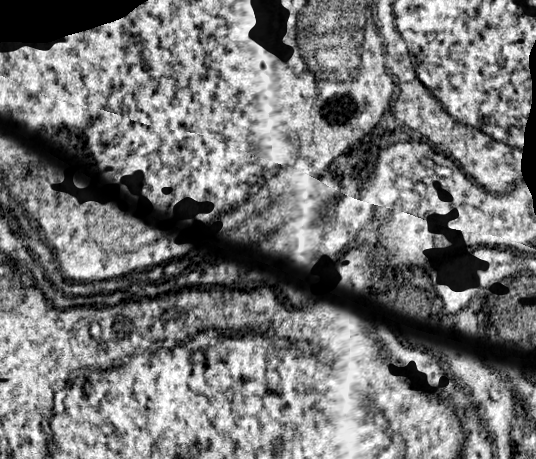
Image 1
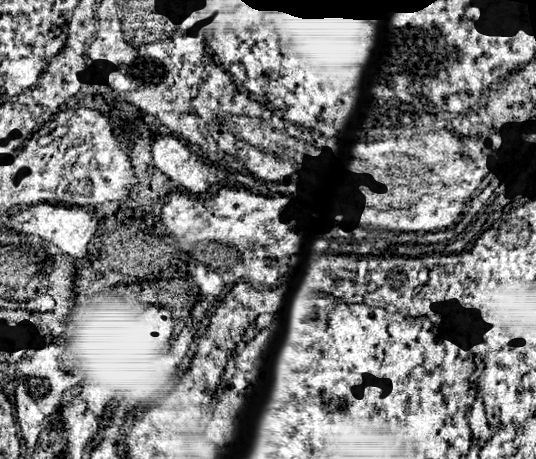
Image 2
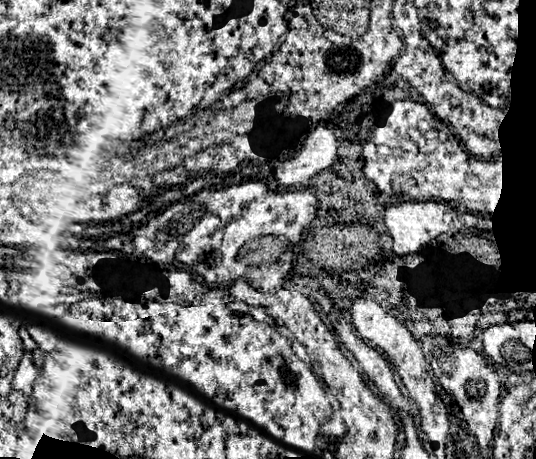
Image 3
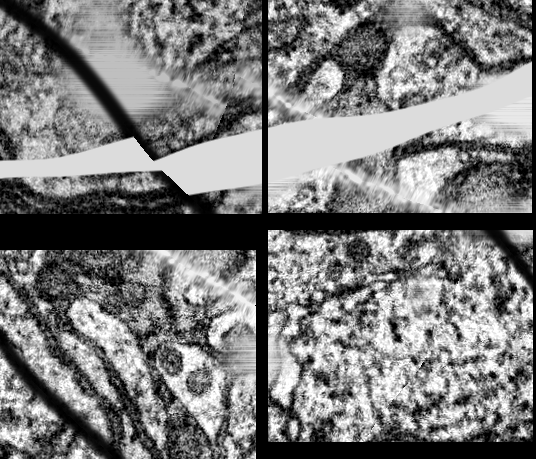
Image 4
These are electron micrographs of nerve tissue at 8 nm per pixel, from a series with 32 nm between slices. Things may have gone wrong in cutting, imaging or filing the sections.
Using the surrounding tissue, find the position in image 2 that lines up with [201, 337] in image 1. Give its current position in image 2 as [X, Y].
[315, 296]

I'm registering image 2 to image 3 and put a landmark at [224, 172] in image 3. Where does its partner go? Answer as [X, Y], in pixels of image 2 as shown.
[269, 182]

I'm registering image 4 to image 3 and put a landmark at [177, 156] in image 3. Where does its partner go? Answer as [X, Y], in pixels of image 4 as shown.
[181, 120]

